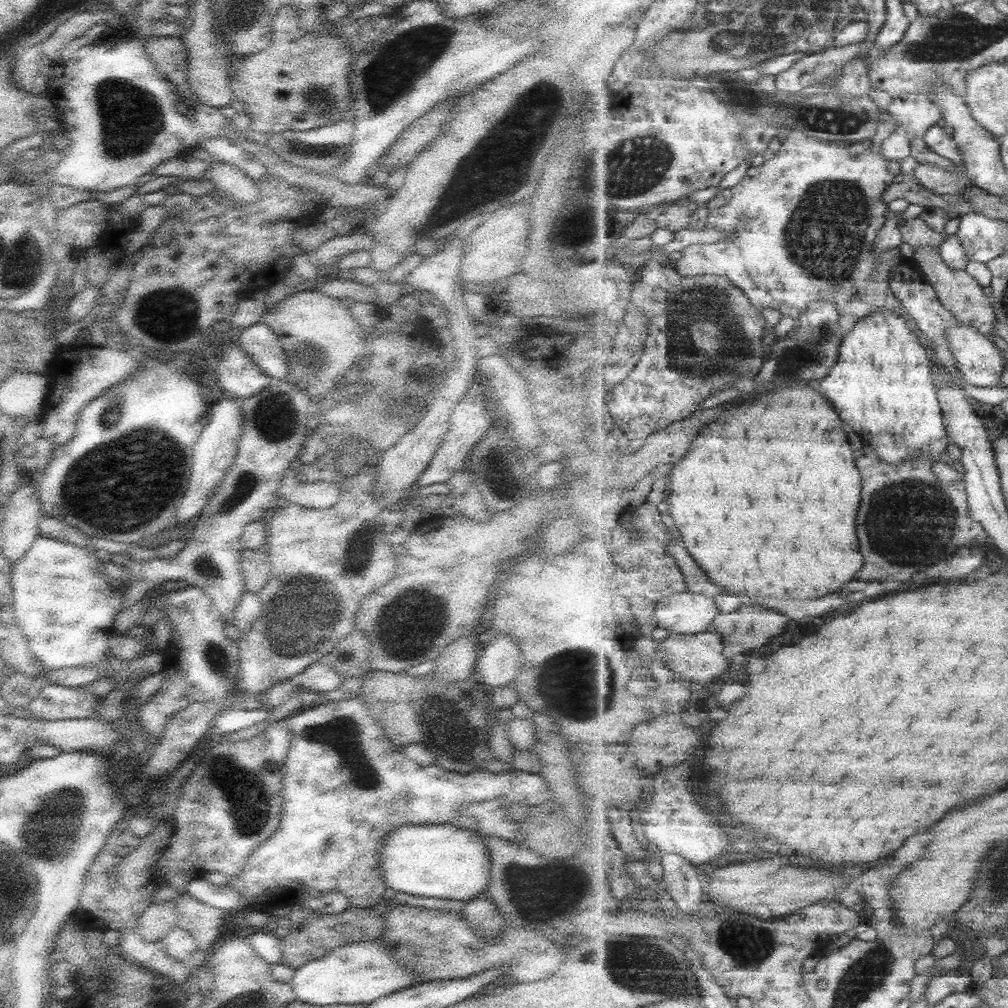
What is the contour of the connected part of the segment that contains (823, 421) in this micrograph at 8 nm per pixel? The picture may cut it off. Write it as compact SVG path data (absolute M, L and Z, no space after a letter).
M812 386L778 388L776 392L764 394L750 404L744 404L740 408L726 412L722 420L712 424L712 436L706 436L706 434L708 430L692 442L692 448L688 450L688 454L676 463L672 470L669 512L676 520L676 526L682 534L686 548L690 550L690 555L694 556L697 563L704 568L703 571L709 578L712 578L718 586L724 586L734 596L750 596L750 602L746 602L750 606L768 606L766 602L772 598L780 598L780 600L822 598L830 592L840 592L846 584L850 584L852 580L858 580L858 573L866 564L866 557L860 550L860 538L858 538L858 512L862 506L863 476L860 468L856 466L854 446L850 444L850 438L844 432L844 424L840 416L818 390L814 390Z

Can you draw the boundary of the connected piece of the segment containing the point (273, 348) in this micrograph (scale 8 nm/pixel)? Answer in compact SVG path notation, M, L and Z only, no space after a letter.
M264 322L253 323L241 332L238 344L250 355L256 366L270 376L270 381L287 379L288 356L278 336Z

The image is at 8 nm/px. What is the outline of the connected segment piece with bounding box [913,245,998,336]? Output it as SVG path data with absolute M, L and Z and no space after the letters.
M930 245L918 249L914 253L914 263L921 267L928 283L932 284L939 293L944 305L954 313L954 316L963 324L977 329L981 334L993 336L997 327L997 311L994 309L992 300L986 296L982 284L967 272L967 270L955 270L946 263L942 257L941 249Z

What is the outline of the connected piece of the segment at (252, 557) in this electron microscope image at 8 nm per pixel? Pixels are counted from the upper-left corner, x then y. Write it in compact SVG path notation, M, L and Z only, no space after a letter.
M242 549L239 557L240 567L246 586L246 591L257 594L268 584L271 575L271 561L267 549Z

